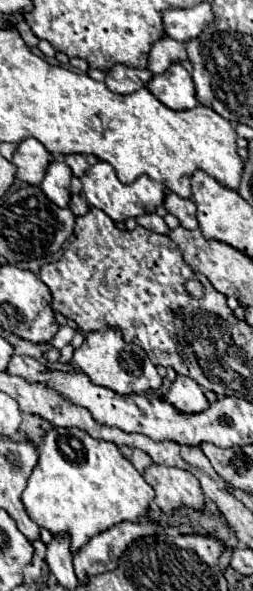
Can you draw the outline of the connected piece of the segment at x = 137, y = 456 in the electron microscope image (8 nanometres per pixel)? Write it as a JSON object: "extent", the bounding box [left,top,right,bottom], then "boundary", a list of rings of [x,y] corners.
{"extent":[119,445,153,473],"boundary":[[[121,445],[119,449],[121,449],[121,453],[135,465],[135,469],[137,469],[139,473],[143,473],[143,469],[147,469],[147,467],[153,463],[151,457],[149,457],[145,451],[141,451],[141,449],[133,449],[133,447],[129,447],[129,445]]]}

